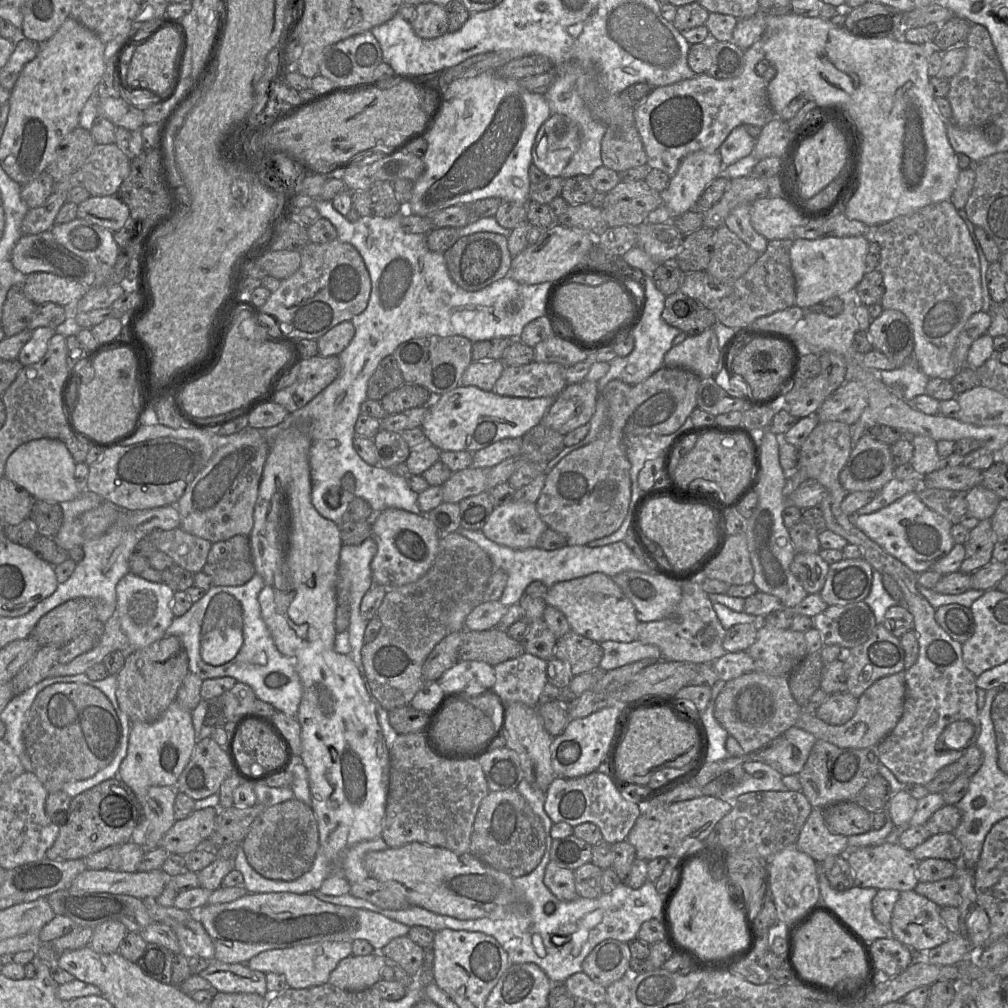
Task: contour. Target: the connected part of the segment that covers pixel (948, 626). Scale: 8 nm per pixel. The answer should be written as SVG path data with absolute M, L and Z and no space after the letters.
M947 604L935 609L935 619L953 639L963 644L973 634L974 618L970 608L960 604Z

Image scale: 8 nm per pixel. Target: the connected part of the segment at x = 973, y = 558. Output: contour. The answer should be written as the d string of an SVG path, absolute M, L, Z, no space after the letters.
M991 519L980 520L973 529L969 530L963 544L965 555L959 571L972 574L989 564L992 561L992 552L996 543Z

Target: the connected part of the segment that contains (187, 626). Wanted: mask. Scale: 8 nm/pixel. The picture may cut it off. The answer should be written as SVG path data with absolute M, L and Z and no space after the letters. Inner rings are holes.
M255 573L245 584L240 586L215 586L182 616L173 619L166 636L178 637L189 659L189 672L202 680L233 677L237 682L249 685L257 699L272 704L276 711L281 711L290 717L296 717L303 693L302 684L296 670L294 659L282 655L274 644L273 638L265 624L258 601L260 591L264 586L263 578ZM280 673L285 676L284 684L271 688L265 683L268 675Z

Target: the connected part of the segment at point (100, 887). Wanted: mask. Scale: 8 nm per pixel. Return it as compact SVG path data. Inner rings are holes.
M86 869L70 886L71 891L125 894L139 899L156 899L166 886L168 876L159 870L116 872L111 869Z

